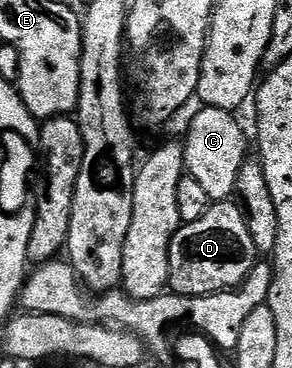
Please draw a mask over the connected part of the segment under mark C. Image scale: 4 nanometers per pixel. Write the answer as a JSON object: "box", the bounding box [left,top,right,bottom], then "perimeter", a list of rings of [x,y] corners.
{"box":[183,106,247,203],"perimeter":[[[203,106],[199,108],[189,125],[189,131],[184,135],[183,146],[183,168],[190,176],[197,179],[203,185],[212,203],[229,200],[234,194],[236,179],[239,177],[240,167],[247,160],[246,137],[240,127],[237,117],[231,110]]]}

